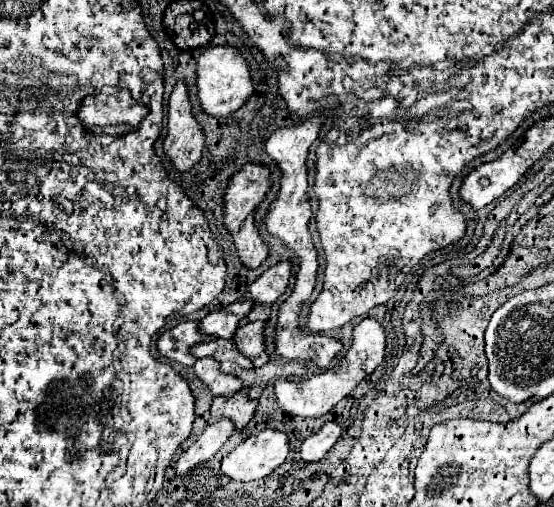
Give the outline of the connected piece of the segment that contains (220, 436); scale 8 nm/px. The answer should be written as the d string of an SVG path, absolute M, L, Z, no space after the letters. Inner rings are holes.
M226 417L210 423L204 433L198 437L196 443L192 443L176 461L176 475L188 473L192 467L196 467L202 461L208 461L210 457L214 457L220 447L226 443L226 439L234 433L234 423L228 421Z

